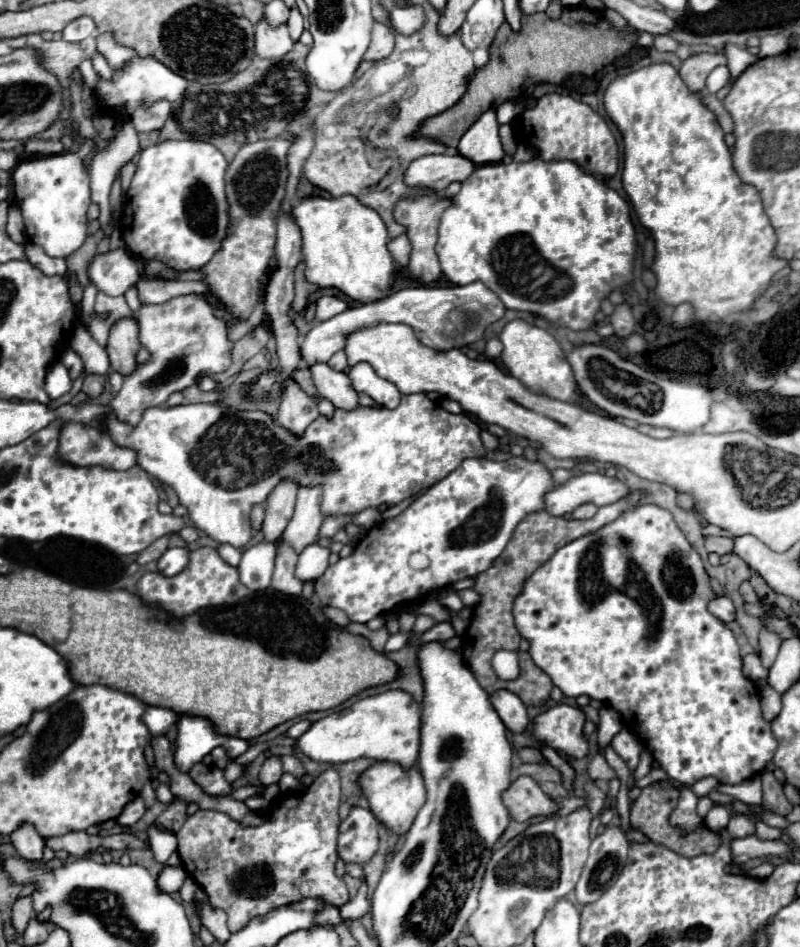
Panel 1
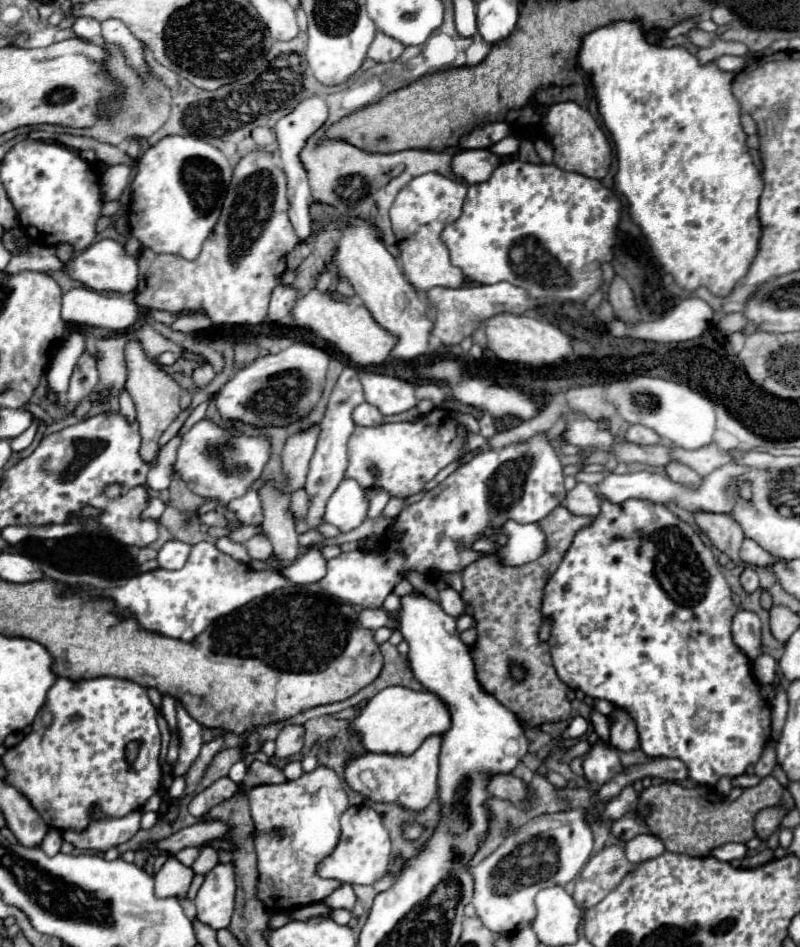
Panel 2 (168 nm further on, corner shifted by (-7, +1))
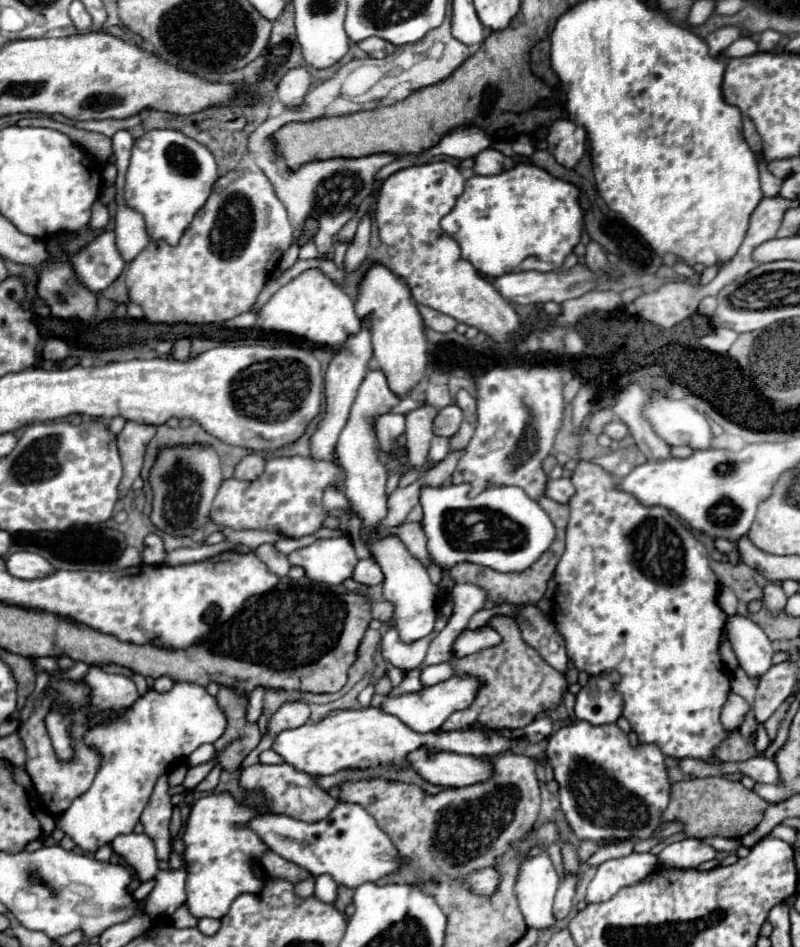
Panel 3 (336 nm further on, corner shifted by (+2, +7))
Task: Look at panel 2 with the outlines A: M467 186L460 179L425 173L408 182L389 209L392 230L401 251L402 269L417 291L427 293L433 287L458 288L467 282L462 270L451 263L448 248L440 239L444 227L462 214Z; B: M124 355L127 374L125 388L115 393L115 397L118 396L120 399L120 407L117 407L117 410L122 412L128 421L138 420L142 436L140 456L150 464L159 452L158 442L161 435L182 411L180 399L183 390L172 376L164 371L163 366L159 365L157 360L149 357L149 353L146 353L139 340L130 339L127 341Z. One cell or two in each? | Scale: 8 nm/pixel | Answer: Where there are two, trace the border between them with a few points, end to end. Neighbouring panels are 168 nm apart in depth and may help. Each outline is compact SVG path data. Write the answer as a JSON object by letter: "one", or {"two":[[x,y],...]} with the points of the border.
{"A":"one","B":{"two":[[125,387],[133,400],[135,419]]}}

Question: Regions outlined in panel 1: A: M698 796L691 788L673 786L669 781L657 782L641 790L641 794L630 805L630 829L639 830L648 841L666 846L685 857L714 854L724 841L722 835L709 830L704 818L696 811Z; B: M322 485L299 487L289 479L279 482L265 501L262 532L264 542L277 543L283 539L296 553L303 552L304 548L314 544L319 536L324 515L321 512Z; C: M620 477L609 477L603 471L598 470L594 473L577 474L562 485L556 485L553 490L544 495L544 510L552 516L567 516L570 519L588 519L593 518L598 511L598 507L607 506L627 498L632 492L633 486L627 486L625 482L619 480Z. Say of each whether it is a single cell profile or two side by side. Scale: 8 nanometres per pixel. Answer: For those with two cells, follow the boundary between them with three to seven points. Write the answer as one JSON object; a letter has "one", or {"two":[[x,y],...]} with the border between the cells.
{"A":{"two":[[680,788],[676,806],[669,816],[669,822],[685,832],[690,832],[703,825]]},"B":{"two":[[300,487],[296,494],[292,516],[282,531],[281,538]]},"C":{"two":[[598,506],[594,503],[585,502],[578,505],[568,517]]}}

